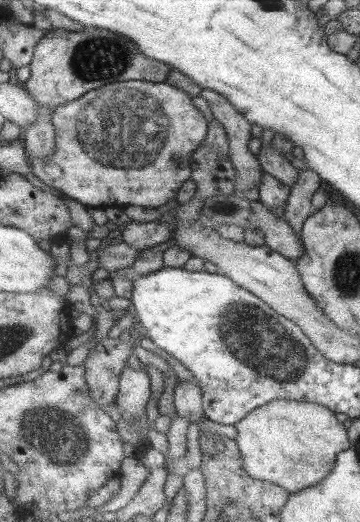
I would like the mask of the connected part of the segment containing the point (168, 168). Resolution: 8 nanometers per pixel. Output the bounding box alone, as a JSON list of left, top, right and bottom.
[35,80,211,208]

